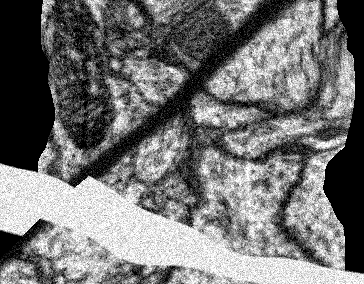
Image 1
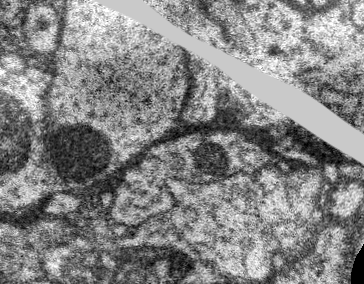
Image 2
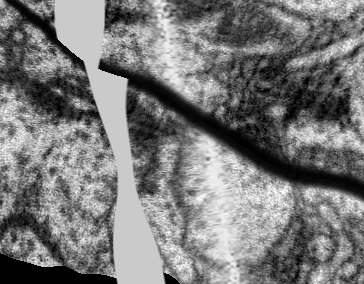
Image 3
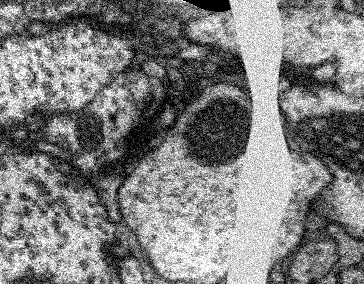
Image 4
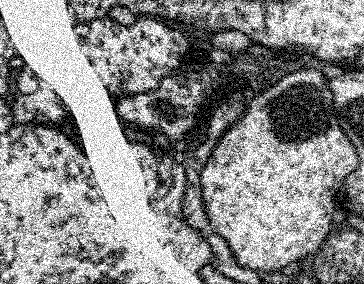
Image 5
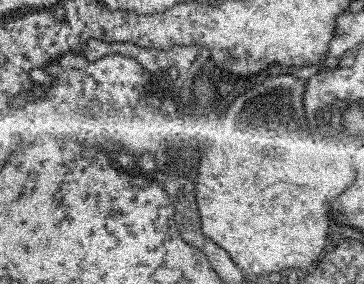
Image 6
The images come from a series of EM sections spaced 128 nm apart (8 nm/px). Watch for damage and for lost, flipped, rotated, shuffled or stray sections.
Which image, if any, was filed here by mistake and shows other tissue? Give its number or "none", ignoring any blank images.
none

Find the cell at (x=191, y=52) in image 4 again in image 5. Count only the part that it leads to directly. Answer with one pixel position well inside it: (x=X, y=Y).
(x=234, y=41)

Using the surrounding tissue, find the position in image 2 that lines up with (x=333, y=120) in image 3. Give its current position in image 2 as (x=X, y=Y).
(x=0, y=207)

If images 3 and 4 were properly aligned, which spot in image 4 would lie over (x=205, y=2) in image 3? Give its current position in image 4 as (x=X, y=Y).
(x=115, y=1)

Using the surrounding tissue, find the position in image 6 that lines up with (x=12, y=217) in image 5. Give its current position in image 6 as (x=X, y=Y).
(x=27, y=240)

